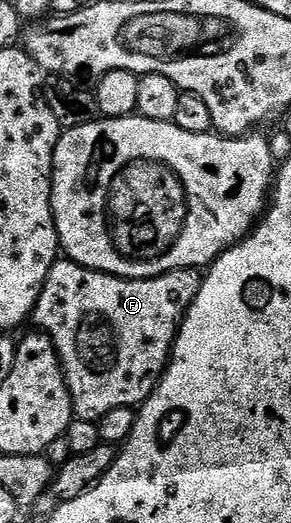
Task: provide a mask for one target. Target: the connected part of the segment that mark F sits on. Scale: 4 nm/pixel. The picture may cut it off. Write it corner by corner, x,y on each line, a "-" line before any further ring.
58,259
50,267
36,305
30,316
31,324
52,341
72,397
72,412
79,420
99,422
110,411
139,407
156,390
156,385
168,367
172,345
190,303
200,290
200,269
175,269
157,277
131,281
87,269
76,261

